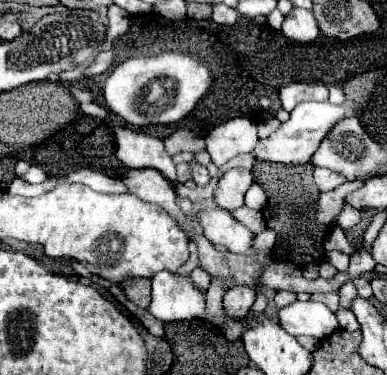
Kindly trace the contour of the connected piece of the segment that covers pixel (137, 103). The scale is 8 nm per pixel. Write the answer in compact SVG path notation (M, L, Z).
M163 51L157 55L131 57L111 71L105 79L103 93L109 111L119 115L123 121L135 127L145 125L171 125L187 117L199 99L213 85L213 75L209 65L193 57L191 53L181 51Z

